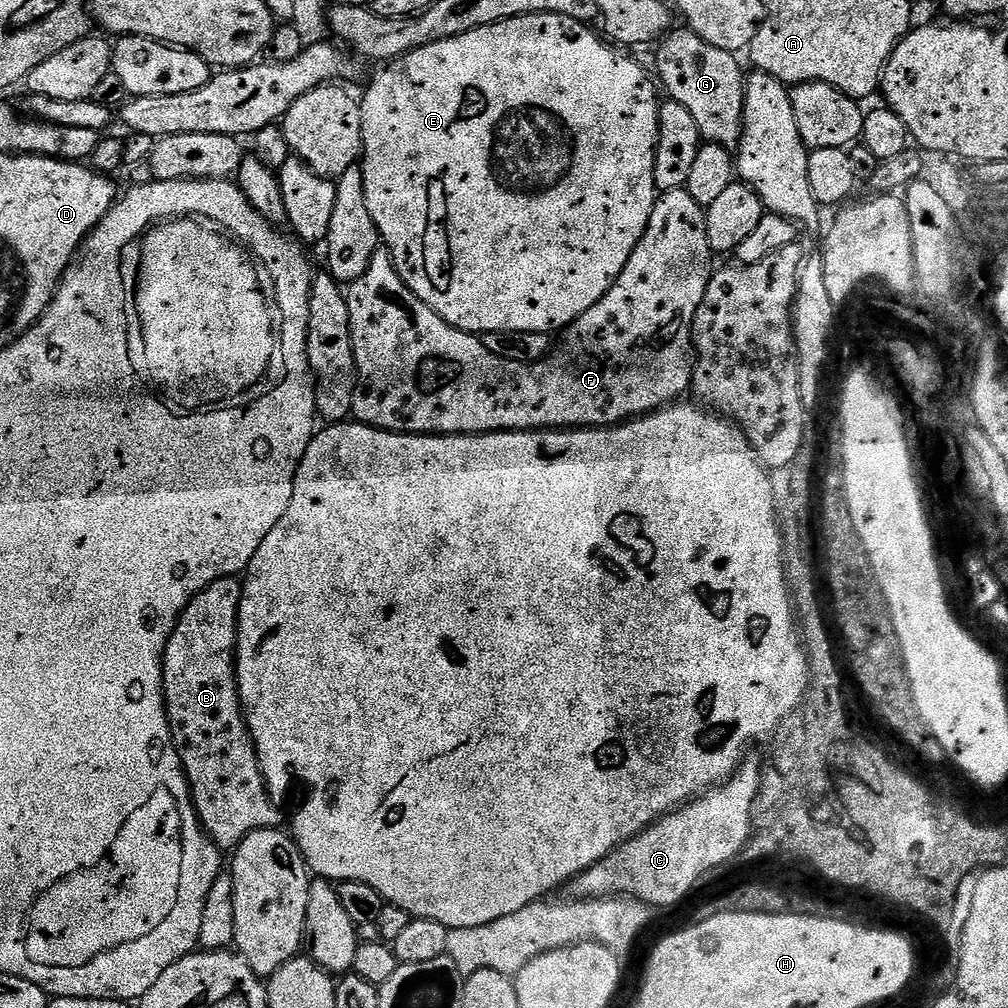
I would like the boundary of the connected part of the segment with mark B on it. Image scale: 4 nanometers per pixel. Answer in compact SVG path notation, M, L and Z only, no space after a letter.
M235 576L210 582L210 586L199 592L177 616L176 629L164 647L164 709L168 715L172 744L184 768L188 791L192 794L192 807L196 809L204 835L221 850L236 849L249 832L260 828L280 828L282 824L279 810L272 805L270 789L264 783L264 772L256 757L248 724L244 721L240 692L236 689L236 619L241 587L241 581Z

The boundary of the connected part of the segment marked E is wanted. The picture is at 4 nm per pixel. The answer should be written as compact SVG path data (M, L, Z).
M547 12L546 14L530 14L510 18L502 22L494 22L490 26L482 26L478 30L470 30L466 34L458 34L454 38L446 38L442 42L434 42L430 46L422 46L413 52L407 52L399 60L391 61L372 80L372 85L364 92L364 100L359 101L360 117L362 118L361 134L364 135L362 145L362 167L364 170L364 189L366 190L366 210L370 210L370 218L374 218L376 228L380 231L383 247L388 249L392 257L392 264L402 282L413 292L420 301L430 310L434 310L450 326L454 326L463 332L483 334L485 332L546 332L549 334L559 333L561 330L573 324L578 317L586 314L594 302L598 302L618 282L618 274L626 270L626 262L630 262L630 254L634 254L634 246L646 234L646 226L650 222L650 214L656 205L658 189L654 178L654 166L656 165L656 147L658 146L658 126L660 125L661 97L656 97L657 85L653 77L644 73L640 64L635 64L628 56L619 56L615 47L603 44L594 33L591 32L587 23L575 20L562 14Z

